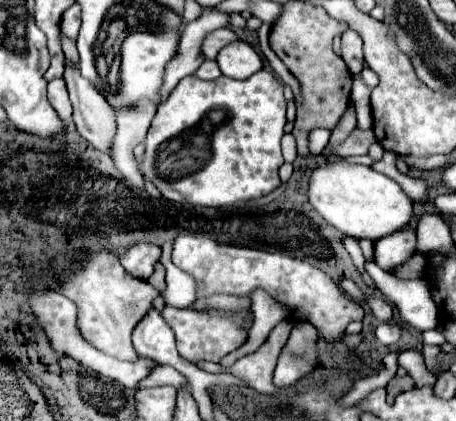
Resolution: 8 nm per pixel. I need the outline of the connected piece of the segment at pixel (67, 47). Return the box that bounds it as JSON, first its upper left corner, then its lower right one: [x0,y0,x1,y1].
[61,32,79,64]

